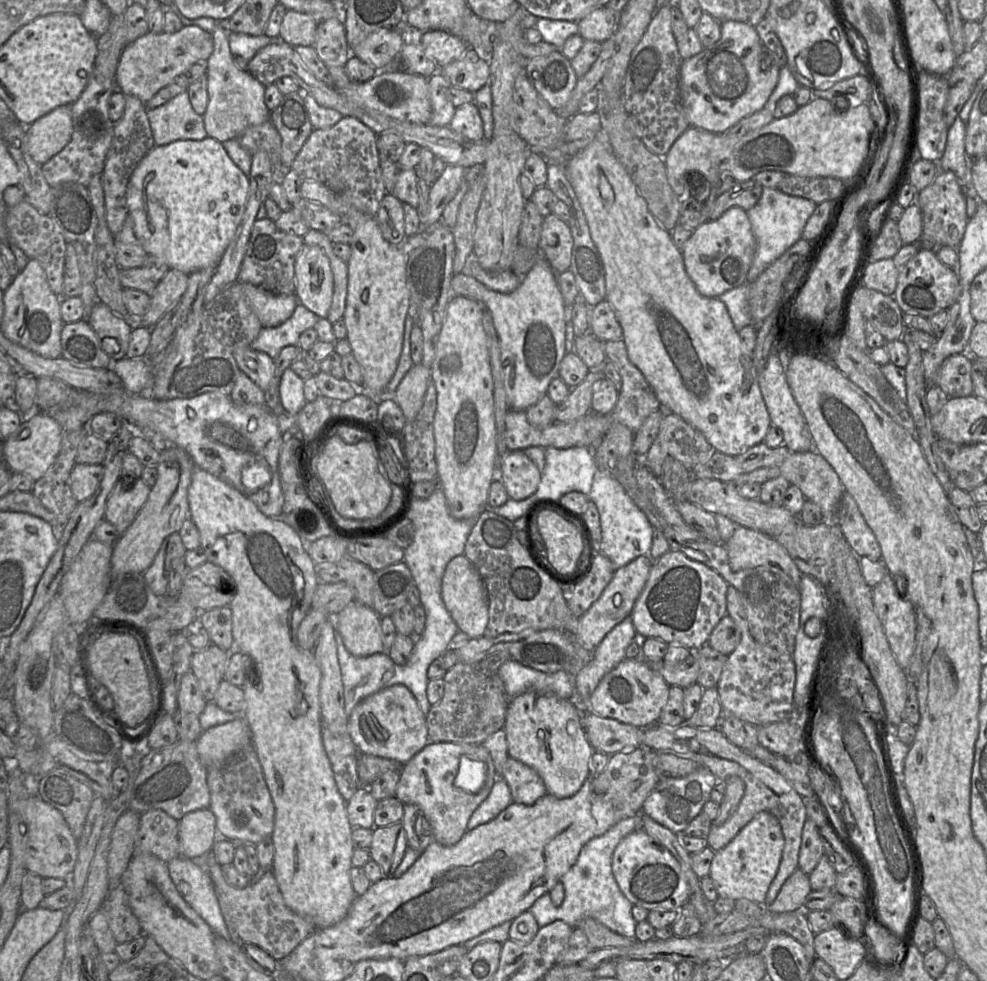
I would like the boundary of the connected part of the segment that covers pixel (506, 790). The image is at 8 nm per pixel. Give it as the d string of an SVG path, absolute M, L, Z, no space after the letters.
M498 778L488 797L476 808L467 823L467 830L496 818L513 802L510 788L505 780Z

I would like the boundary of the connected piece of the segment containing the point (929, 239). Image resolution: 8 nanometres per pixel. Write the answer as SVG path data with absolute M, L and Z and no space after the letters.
M939 171L932 183L917 193L915 203L922 212L922 236L919 247L921 249L937 249L942 246L958 248L969 218L966 213L966 198L956 175L951 171Z

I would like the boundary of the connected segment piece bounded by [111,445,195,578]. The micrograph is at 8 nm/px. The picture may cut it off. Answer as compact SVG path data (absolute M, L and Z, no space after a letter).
M169 445L160 452L159 461L156 465L157 480L151 488L149 496L138 512L136 518L127 530L113 544L111 556L112 578L126 573L144 573L153 563L163 541L171 534L178 532L183 523L190 519L190 510L187 500L187 490L191 482L192 471L195 464L185 450L175 445Z

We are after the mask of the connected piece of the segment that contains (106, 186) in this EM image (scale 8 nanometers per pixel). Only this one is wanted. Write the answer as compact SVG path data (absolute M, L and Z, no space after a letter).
M125 95L124 113L114 124L112 143L106 156L102 172L106 221L110 232L116 236L128 216L126 188L130 176L143 157L155 146L146 105L134 95Z

